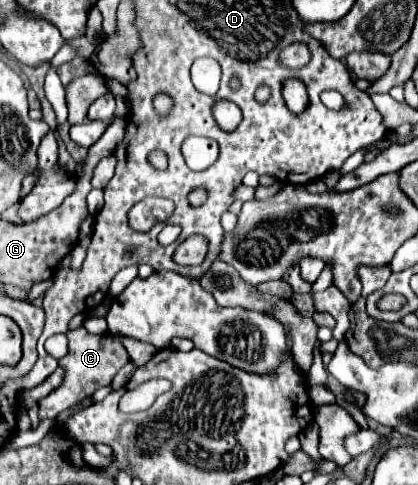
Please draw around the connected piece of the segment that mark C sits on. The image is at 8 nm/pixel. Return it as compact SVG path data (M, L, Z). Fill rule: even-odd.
M84 326L74 328L67 333L68 337L68 353L62 358L62 368L66 370L64 382L60 388L56 388L54 392L50 392L44 400L40 400L40 420L54 420L62 410L66 410L72 404L78 404L80 400L88 398L94 394L94 390L108 386L110 380L116 376L116 372L130 362L130 356L126 352L126 348L112 340L108 334L104 336L92 336L86 332Z

